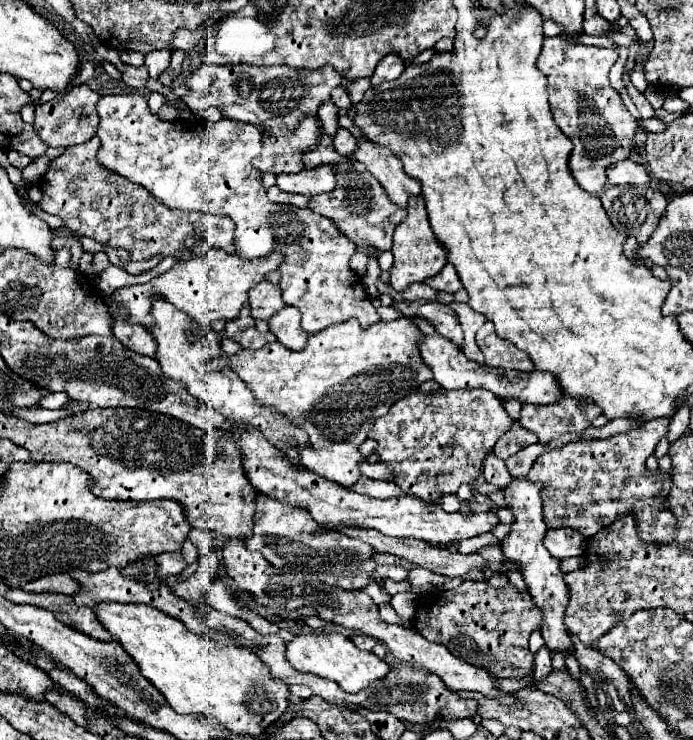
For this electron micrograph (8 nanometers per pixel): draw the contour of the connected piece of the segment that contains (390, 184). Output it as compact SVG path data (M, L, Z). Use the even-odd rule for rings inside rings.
M357 137L357 153L353 153L353 159L361 161L379 179L393 203L405 207L411 195L421 195L419 181L403 171L401 161L389 149Z

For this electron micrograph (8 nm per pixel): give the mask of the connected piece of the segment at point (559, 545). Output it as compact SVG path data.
M569 527L547 529L543 543L545 543L547 551L557 559L583 555L585 549L587 549L587 539L581 533L577 533L575 529L569 529Z

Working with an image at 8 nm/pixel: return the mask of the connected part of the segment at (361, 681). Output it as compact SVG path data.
M339 631L319 635L297 635L293 641L287 643L287 659L293 669L331 679L341 685L341 689L345 689L347 693L359 693L361 689L365 689L365 685L371 685L373 681L379 681L389 673L389 665L383 659L379 659L373 651L357 649L351 639Z

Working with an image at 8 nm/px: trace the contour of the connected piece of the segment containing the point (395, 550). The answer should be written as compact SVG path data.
M337 527L337 531L349 535L349 537L355 537L355 539L361 539L365 543L369 543L371 547L375 547L375 551L383 551L383 553L391 553L391 555L397 555L397 557L405 557L413 563L417 563L419 567L425 567L425 569L431 569L433 573L441 573L441 575L447 575L447 577L463 577L467 575L469 571L473 569L485 569L485 559L471 553L471 555L463 555L463 553L449 553L449 549L443 549L439 545L431 545L429 541L413 541L411 537L387 537L383 533L377 533L375 529L361 529L361 527Z

